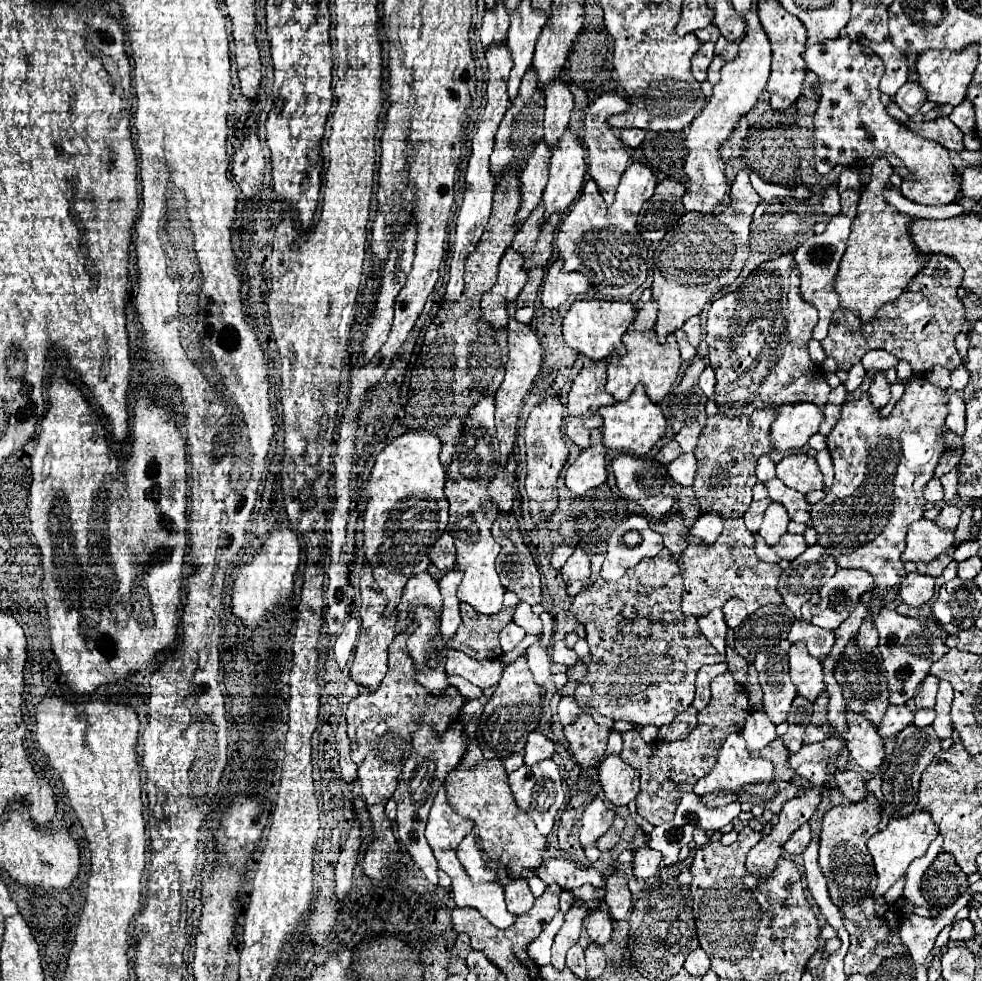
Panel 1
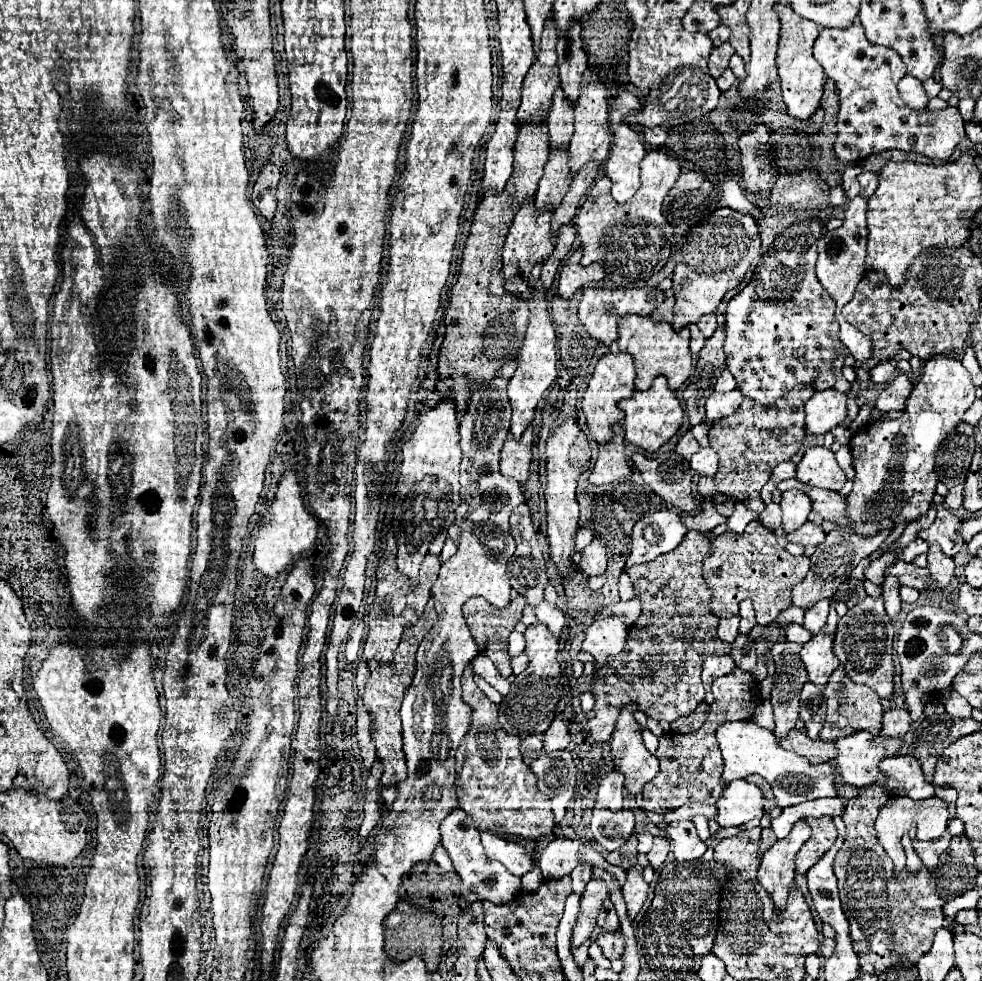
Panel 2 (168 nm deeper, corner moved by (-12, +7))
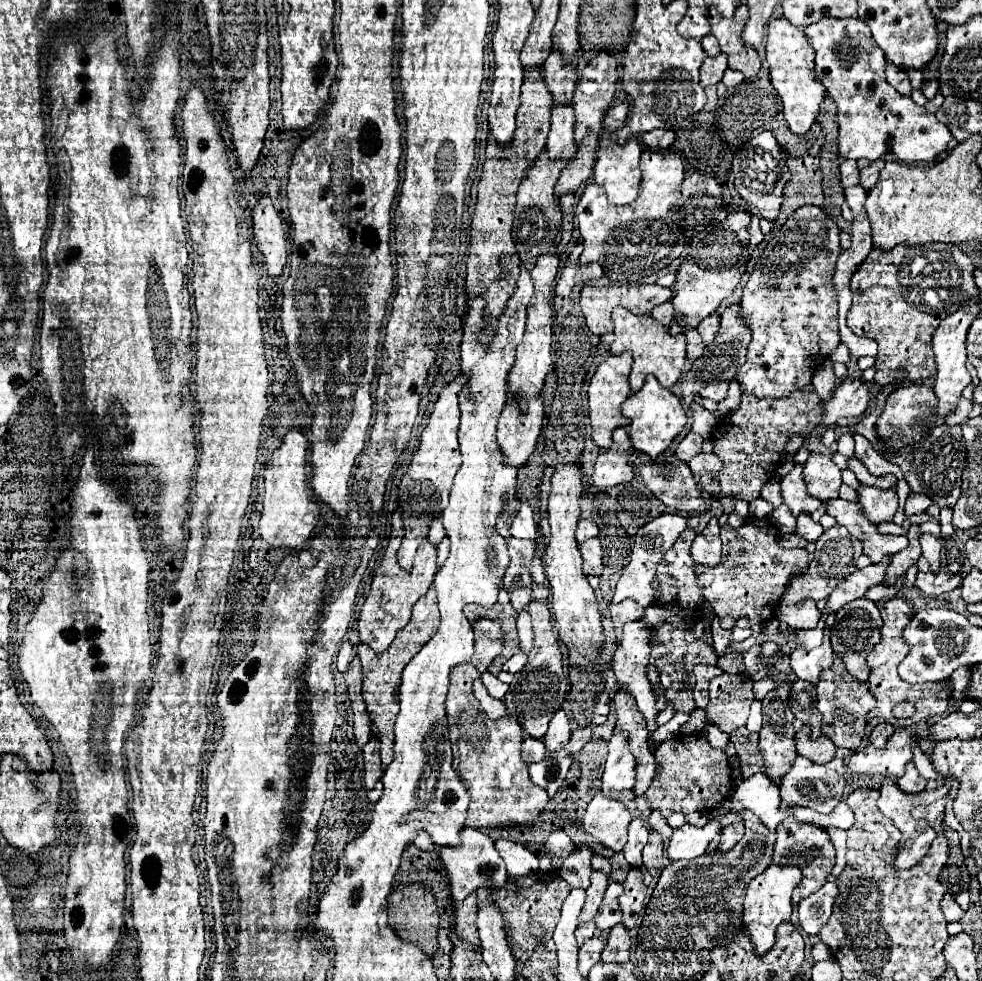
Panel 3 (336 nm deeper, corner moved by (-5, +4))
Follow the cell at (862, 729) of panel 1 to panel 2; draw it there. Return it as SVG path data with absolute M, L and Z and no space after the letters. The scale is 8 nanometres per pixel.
M843 666L835 670L835 674L829 678L825 686L825 698L827 698L827 720L823 724L823 730L819 732L821 740L835 740L845 734L853 734L855 730L869 730L873 736L879 736L881 732L881 718L883 718L883 706L881 698L873 688L859 686L853 680L849 680L843 672Z

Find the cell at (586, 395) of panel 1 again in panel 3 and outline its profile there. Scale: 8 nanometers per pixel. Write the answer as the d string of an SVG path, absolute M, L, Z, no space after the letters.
M624 351L622 355L606 357L604 363L598 365L598 369L596 369L596 373L590 381L588 409L590 409L590 421L592 421L592 441L602 449L608 449L612 445L612 431L616 427L626 427L628 425L628 419L620 413L620 405L630 395L630 385L628 385L630 365L632 365L632 353L628 353L628 351Z

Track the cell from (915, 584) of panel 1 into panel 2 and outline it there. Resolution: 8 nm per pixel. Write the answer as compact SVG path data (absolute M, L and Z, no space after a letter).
M933 544L927 552L927 558L929 558L929 572L931 572L931 580L935 582L935 590L939 588L945 588L951 578L953 578L953 570L955 570L955 564L953 564L953 558L945 556L941 552L941 548L937 544Z

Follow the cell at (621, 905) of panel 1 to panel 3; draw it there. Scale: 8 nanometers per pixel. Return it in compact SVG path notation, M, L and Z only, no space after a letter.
M632 867L624 885L624 893L620 895L620 909L622 909L622 923L624 927L634 927L640 911L644 909L646 901L646 885L642 883L642 871Z

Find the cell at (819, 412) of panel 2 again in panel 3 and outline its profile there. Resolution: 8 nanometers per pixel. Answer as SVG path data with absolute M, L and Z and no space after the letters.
M848 375L836 387L836 393L828 401L822 401L820 403L820 407L822 407L820 425L830 427L840 417L856 417L856 415L862 415L868 409L868 401L870 401L870 393L868 393L864 381Z

